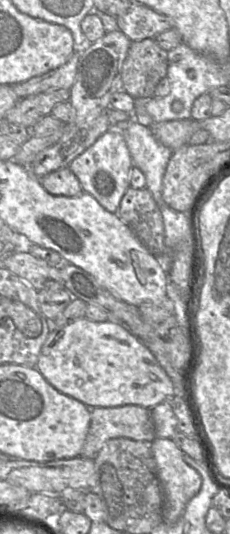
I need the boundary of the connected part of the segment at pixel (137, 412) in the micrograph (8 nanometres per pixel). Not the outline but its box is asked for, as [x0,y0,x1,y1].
[79,405,156,459]

